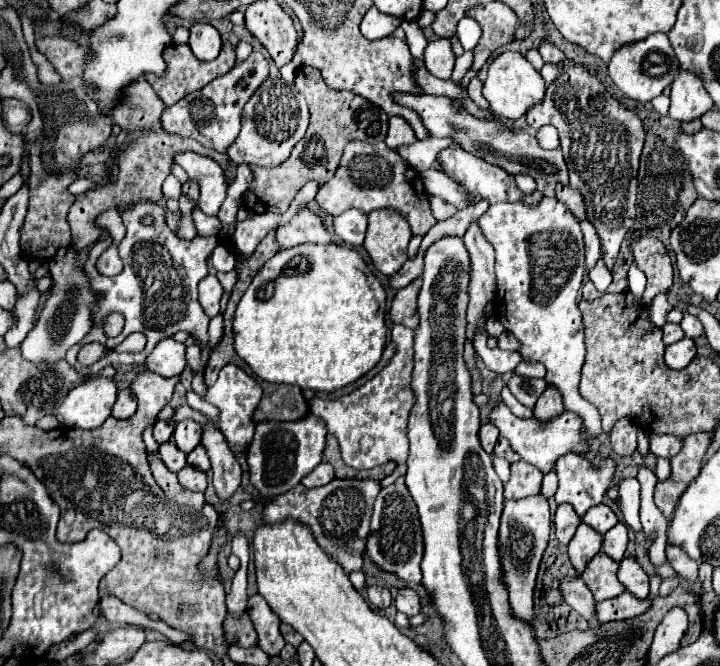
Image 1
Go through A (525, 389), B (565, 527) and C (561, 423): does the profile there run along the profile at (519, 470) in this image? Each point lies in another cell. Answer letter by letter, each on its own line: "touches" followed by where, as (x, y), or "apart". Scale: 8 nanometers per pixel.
A: apart
B: apart
C: touches (533, 465)

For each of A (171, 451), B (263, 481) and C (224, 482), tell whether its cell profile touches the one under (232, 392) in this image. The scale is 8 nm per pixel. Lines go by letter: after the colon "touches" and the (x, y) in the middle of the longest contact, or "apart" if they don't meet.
A: apart
B: touches (252, 436)
C: touches (225, 441)

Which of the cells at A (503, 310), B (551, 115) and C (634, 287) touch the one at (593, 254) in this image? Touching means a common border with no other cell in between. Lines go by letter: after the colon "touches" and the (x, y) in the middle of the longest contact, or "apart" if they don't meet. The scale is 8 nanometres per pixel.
A: touches (584, 246)
B: touches (597, 236)
C: apart

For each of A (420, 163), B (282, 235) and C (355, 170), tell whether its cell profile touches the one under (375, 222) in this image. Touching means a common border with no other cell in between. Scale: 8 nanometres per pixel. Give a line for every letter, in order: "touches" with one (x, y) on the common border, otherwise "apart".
A: apart
B: apart
C: touches (399, 214)

